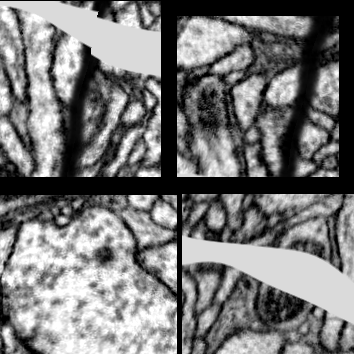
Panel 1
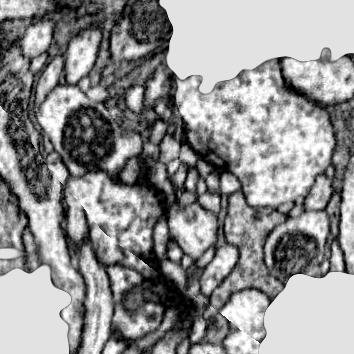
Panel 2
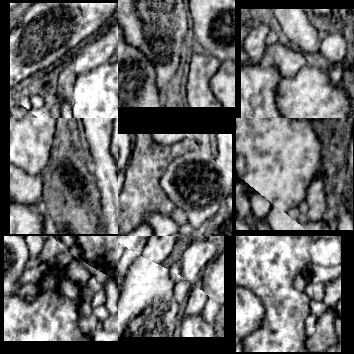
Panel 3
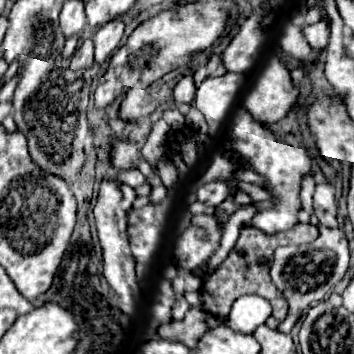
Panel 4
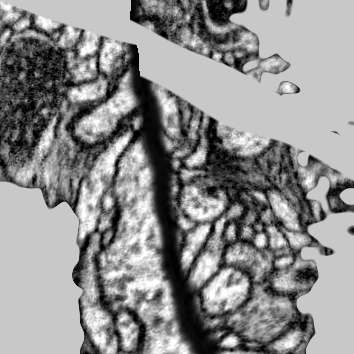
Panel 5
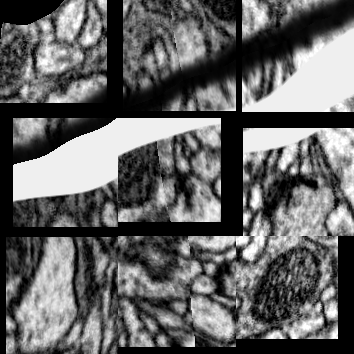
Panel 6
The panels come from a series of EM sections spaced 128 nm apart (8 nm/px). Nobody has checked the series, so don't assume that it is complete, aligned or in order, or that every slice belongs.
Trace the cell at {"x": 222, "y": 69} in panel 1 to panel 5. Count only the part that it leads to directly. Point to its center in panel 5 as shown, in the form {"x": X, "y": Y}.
{"x": 70, "y": 32}

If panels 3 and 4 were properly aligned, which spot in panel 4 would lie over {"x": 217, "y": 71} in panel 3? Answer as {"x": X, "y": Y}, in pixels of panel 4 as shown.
{"x": 124, "y": 206}

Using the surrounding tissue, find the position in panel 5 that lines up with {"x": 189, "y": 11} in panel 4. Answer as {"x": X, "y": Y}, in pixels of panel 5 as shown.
{"x": 159, "y": 3}

